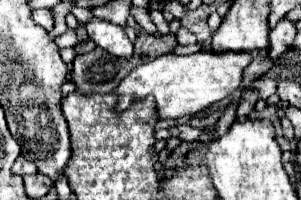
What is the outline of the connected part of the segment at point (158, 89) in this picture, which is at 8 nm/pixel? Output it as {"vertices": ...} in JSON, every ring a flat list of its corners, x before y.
{"vertices":[[196,52,190,56,164,54,152,62,140,64,134,68,114,90,118,96,116,112,124,112,134,100,154,96,158,118,184,118,200,112,202,108,224,100,230,96,242,82,242,72,248,66,248,54,214,54,214,52]]}

